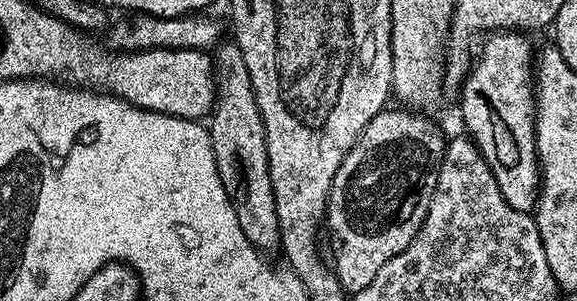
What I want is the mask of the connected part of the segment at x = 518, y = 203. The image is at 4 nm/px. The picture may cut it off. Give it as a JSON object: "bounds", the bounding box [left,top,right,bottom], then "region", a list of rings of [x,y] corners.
{"bounds":[461,32,540,214],"region":[[[494,32],[482,46],[461,87],[462,122],[483,160],[496,176],[500,196],[516,212],[530,214],[538,204],[540,171],[534,139],[532,50],[522,32]]]}

